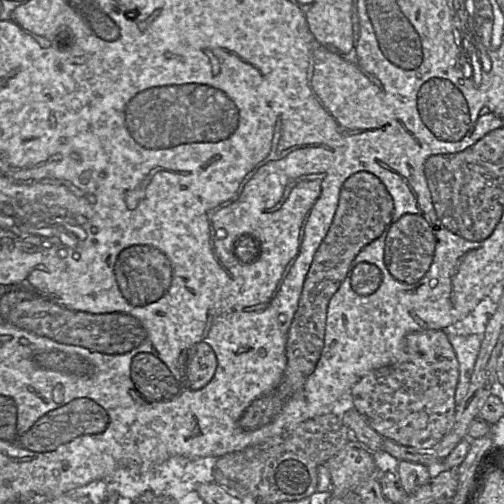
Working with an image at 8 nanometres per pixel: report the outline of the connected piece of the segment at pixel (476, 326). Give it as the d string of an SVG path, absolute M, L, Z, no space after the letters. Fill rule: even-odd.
M501 289L494 290L482 299L479 304L462 320L445 329L447 335L467 336L471 334L485 334L490 318L497 310Z

